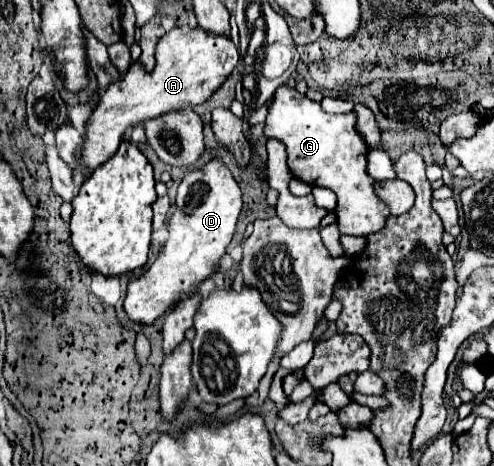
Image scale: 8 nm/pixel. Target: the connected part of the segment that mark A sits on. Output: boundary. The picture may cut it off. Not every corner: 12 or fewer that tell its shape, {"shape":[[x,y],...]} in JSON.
{"shape":[[175,26],[87,120],[75,186],[127,126],[207,102],[237,66],[229,36]]}

